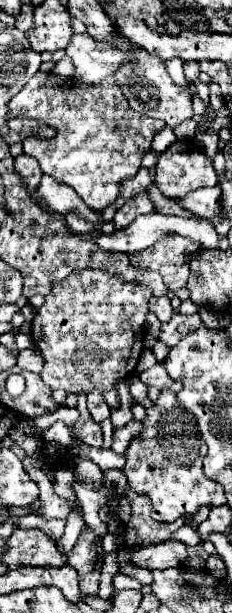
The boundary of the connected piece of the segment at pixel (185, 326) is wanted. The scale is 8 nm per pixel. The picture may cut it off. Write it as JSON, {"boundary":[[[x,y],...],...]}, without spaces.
{"boundary":[[[179,312],[173,314],[173,318],[169,322],[163,322],[161,324],[161,334],[159,334],[159,340],[163,344],[167,344],[169,348],[175,346],[185,334],[193,332],[195,326],[201,324],[201,318],[199,314],[193,314],[193,316],[183,316]]]}

